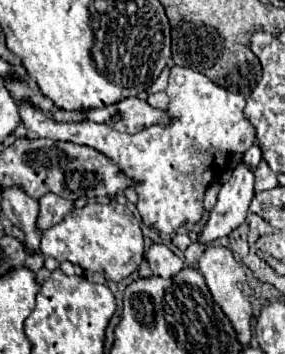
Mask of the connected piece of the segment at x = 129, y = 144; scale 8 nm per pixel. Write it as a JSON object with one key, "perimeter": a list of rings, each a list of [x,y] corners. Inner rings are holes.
{"perimeter":[[[171,68],[167,96],[171,98],[169,114],[175,122],[169,126],[151,126],[137,134],[123,134],[107,124],[89,120],[73,124],[55,122],[31,104],[23,104],[19,114],[27,128],[27,138],[67,140],[91,146],[109,156],[137,182],[133,192],[137,194],[135,206],[143,224],[155,226],[161,234],[169,236],[175,234],[179,226],[201,220],[205,188],[223,174],[231,152],[243,154],[255,142],[255,128],[243,114],[245,98],[241,94],[227,92],[191,68]]]}

